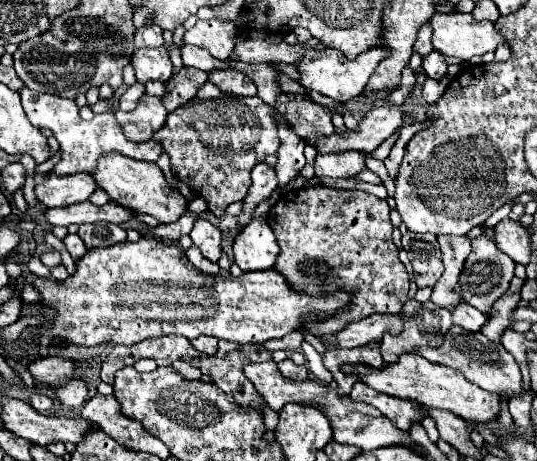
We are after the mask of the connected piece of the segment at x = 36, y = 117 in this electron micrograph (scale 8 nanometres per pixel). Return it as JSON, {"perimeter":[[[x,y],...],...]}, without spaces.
{"perimeter":[[[24,88],[20,92],[20,96],[22,96],[22,106],[24,106],[28,120],[32,124],[40,124],[40,128],[52,130],[52,134],[56,136],[56,140],[60,144],[62,160],[54,166],[58,176],[68,176],[68,174],[76,174],[76,172],[92,172],[98,156],[102,156],[104,152],[120,152],[128,158],[146,160],[146,162],[156,162],[162,154],[162,144],[156,140],[148,140],[148,142],[128,140],[120,128],[120,122],[116,120],[114,112],[110,112],[110,110],[96,114],[94,120],[90,120],[90,122],[84,122],[78,114],[78,106],[74,100],[66,100],[66,98],[42,94],[42,92],[32,92],[30,88]]]}

